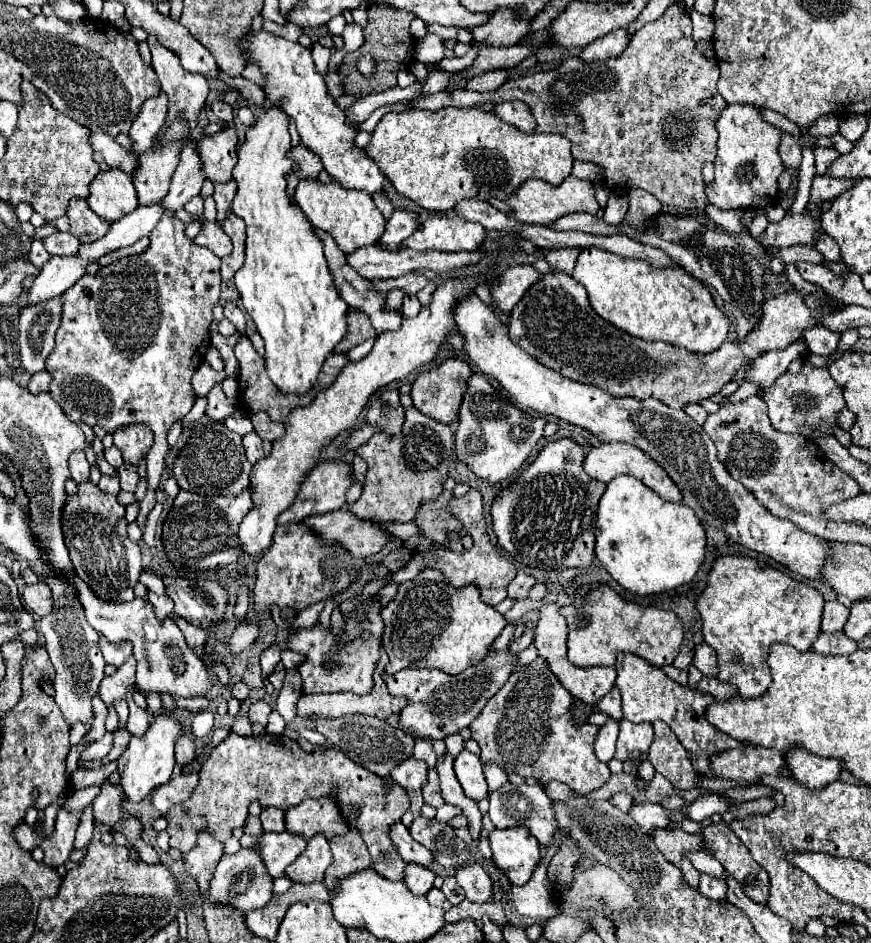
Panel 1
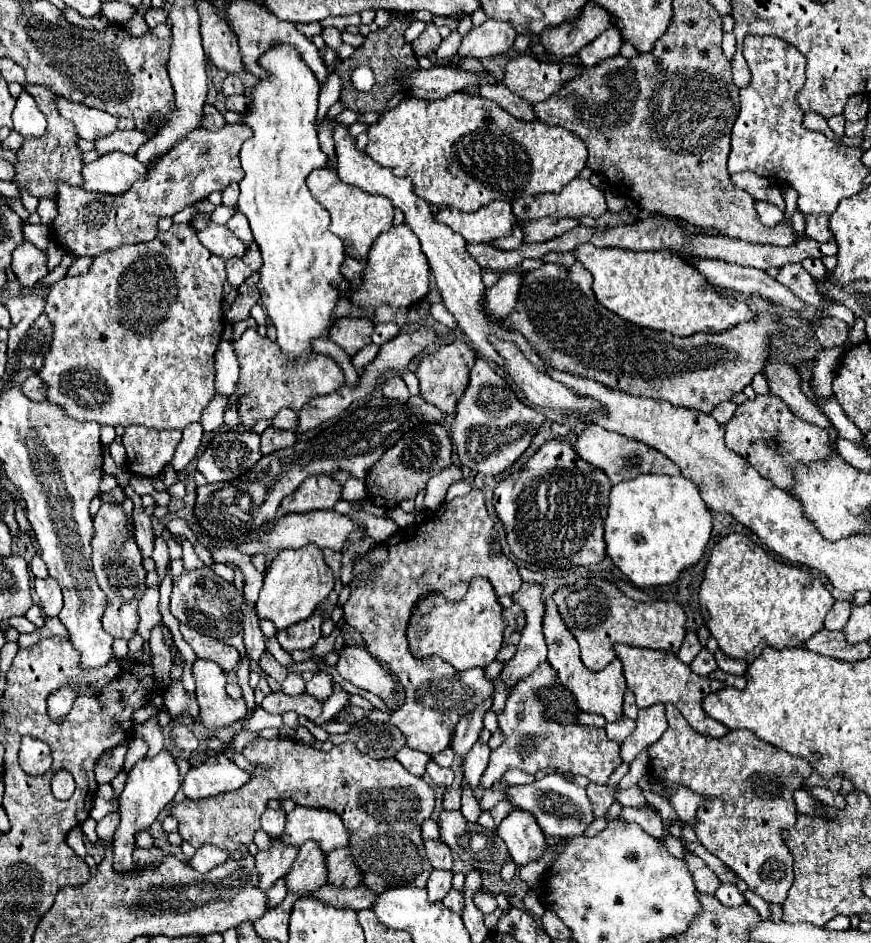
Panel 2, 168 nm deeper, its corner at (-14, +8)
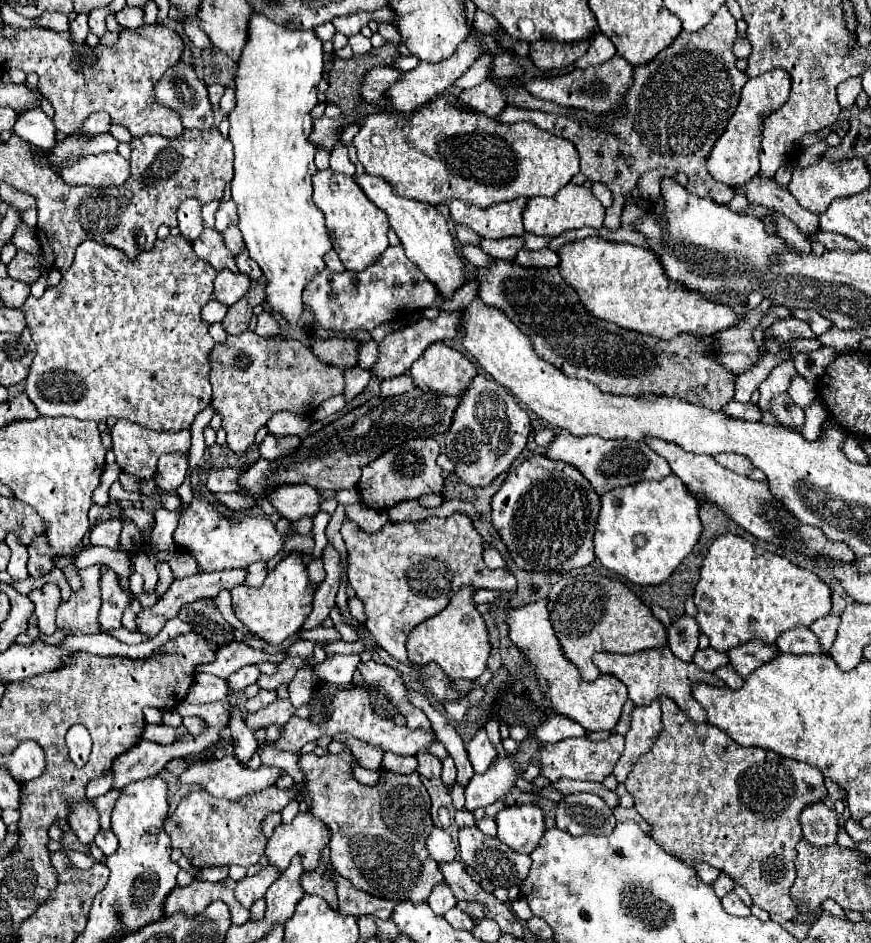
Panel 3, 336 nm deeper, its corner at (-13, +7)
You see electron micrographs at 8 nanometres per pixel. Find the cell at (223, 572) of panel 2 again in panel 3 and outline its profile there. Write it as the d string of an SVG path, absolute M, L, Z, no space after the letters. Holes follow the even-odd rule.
M293 552L283 558L275 570L271 570L261 588L253 590L247 586L237 585L231 590L235 616L257 636L267 640L269 644L281 644L291 634L299 632L303 622L309 616L309 604L313 606L315 590L309 588L311 580L303 562L301 552Z

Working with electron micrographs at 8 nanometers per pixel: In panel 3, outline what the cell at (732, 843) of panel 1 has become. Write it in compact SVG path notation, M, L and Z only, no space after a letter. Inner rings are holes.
M661 696L659 702L663 710L663 730L649 754L637 760L625 780L627 792L635 798L637 812L653 824L657 844L681 858L687 866L697 860L709 862L739 882L751 894L755 906L791 920L793 914L797 914L789 896L789 888L795 880L795 846L803 838L799 814L807 804L825 798L827 788L823 774L809 764L789 760L777 752L741 746L711 724L695 724L665 696Z

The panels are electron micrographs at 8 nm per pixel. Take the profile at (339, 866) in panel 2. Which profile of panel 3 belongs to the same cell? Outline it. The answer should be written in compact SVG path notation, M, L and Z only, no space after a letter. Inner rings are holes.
M319 864L309 874L305 872L301 878L301 884L307 894L317 894L325 898L333 910L337 908L337 884L331 880L331 874L325 864Z

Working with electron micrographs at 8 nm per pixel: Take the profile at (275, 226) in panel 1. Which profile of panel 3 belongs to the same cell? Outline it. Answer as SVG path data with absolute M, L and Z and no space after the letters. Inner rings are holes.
M253 14L249 22L249 42L245 44L237 66L237 106L229 114L229 140L235 148L235 178L231 182L231 192L239 212L239 230L249 248L249 256L259 264L267 278L267 306L273 312L279 312L289 324L297 324L305 310L301 292L311 278L325 268L323 256L333 248L325 216L313 202L311 190L311 176L317 172L313 162L317 146L309 142L313 132L309 114L317 104L317 84L323 78L323 48L313 32L289 30L263 14Z

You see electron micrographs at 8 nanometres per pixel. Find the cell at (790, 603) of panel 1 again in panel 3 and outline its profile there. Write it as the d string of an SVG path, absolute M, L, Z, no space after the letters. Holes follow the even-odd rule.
M721 534L709 548L701 566L701 580L695 586L693 594L697 606L697 624L701 632L709 638L711 646L721 652L729 652L735 646L747 644L751 640L759 640L763 644L777 644L781 632L791 630L795 626L809 628L815 620L827 616L831 612L831 590L829 586L813 572L805 568L797 568L787 558L765 550L757 552L757 548L741 536Z

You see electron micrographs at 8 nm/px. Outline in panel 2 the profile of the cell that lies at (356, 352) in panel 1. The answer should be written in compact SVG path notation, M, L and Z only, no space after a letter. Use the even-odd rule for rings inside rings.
M368 343L364 349L360 349L360 351L352 357L352 365L354 365L356 373L362 375L362 373L364 373L364 365L366 365L368 361L376 359L376 355L378 355L378 345L374 345L374 343Z

